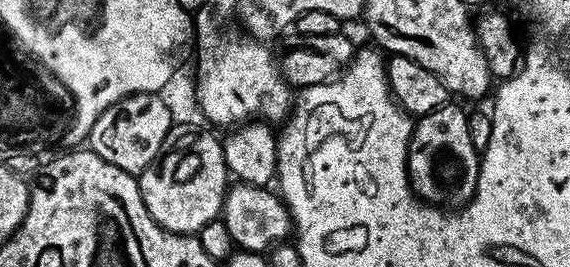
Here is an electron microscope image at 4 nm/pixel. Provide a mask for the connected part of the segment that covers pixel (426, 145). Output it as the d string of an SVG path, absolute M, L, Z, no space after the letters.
M447 103L417 118L406 152L410 190L419 201L435 207L461 207L474 197L480 153L472 147L467 110Z

